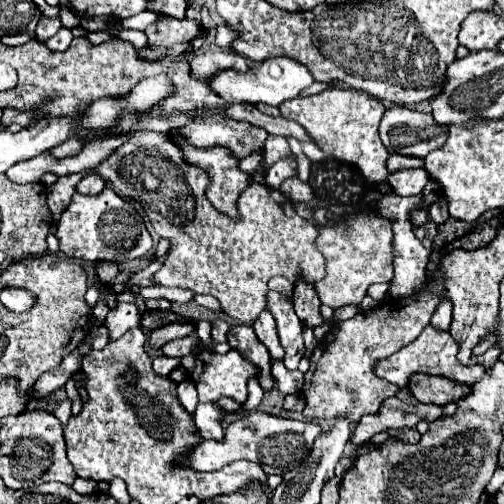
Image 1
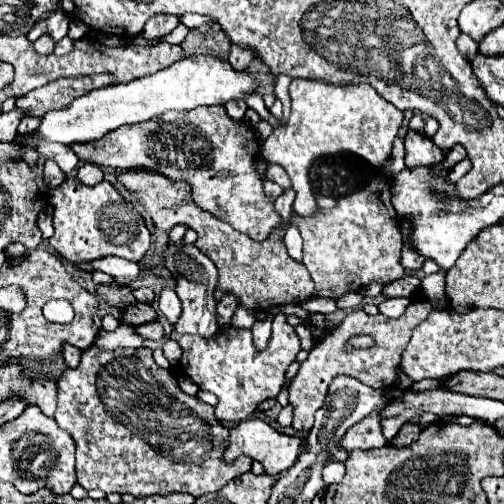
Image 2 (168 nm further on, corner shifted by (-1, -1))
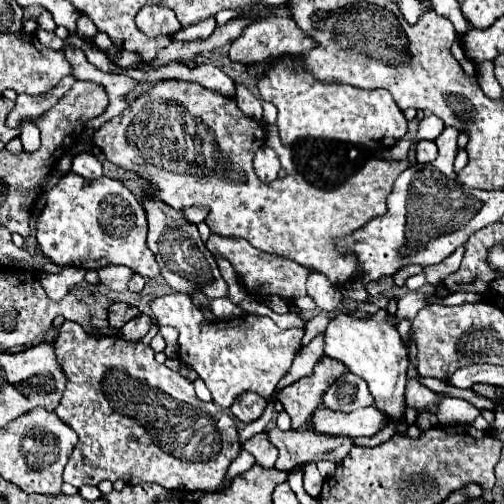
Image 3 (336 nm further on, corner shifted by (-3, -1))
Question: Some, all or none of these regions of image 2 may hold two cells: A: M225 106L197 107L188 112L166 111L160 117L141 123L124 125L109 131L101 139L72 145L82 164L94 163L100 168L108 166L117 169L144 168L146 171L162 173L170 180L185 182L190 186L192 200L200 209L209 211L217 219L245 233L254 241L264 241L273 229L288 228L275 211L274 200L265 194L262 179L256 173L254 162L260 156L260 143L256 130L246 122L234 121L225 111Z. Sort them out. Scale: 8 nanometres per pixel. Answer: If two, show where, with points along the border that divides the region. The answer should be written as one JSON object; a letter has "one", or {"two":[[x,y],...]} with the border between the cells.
{"A":"one"}

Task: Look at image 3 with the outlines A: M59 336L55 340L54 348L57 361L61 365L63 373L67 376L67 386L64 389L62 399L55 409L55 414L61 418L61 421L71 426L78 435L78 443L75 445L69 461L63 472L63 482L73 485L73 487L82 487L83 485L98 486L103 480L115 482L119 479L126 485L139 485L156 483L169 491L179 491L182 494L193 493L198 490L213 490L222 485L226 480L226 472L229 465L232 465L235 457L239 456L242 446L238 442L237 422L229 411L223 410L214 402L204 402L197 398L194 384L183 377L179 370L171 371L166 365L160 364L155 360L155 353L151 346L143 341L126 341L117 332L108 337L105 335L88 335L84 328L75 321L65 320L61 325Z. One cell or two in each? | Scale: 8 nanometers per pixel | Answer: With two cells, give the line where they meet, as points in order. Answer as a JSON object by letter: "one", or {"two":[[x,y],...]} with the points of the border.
{"A":"one"}

